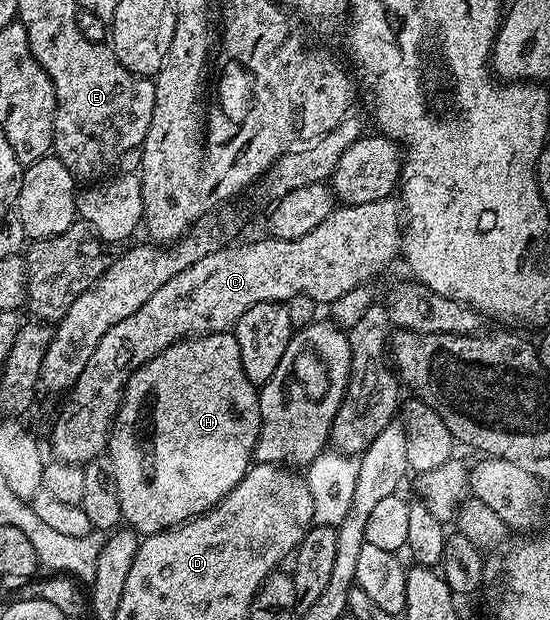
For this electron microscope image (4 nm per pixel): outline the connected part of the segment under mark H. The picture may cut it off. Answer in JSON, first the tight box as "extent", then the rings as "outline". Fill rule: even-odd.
{"extent":[105,332,259,535],"outline":[[[234,332],[205,333],[201,337],[179,341],[165,351],[161,351],[152,361],[147,361],[141,368],[134,370],[131,378],[127,380],[127,386],[123,389],[123,402],[119,404],[119,410],[115,413],[111,426],[111,435],[107,438],[105,457],[111,463],[110,474],[115,479],[123,521],[136,533],[150,535],[160,533],[162,529],[182,525],[184,521],[191,521],[194,517],[209,512],[218,501],[225,499],[225,495],[229,495],[229,491],[233,491],[233,487],[237,487],[237,483],[241,483],[241,479],[251,468],[258,438],[259,394],[256,386],[252,385],[241,367],[241,347],[237,347]]]}

